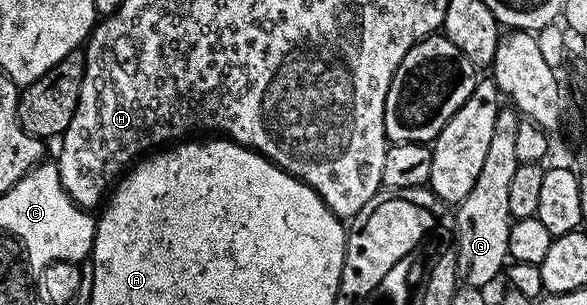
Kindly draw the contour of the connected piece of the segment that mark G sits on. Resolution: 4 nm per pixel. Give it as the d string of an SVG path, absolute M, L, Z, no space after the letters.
M499 107L492 143L488 145L484 166L480 166L476 186L468 190L468 198L464 198L454 212L452 251L456 254L459 277L471 288L485 289L486 284L492 283L501 272L503 275L508 264L508 234L512 223L508 210L508 186L519 166L516 158L519 119L519 113L513 107Z

